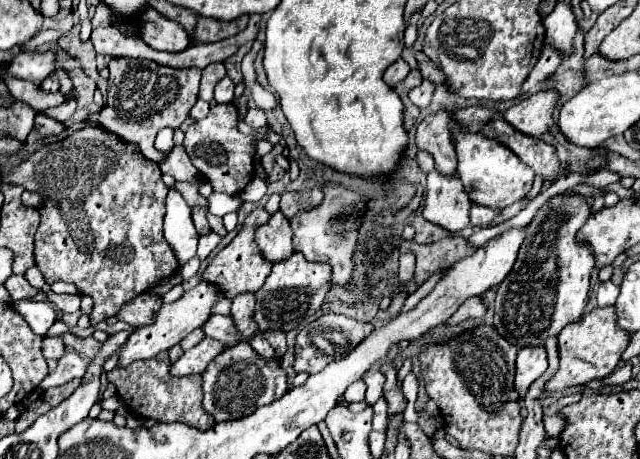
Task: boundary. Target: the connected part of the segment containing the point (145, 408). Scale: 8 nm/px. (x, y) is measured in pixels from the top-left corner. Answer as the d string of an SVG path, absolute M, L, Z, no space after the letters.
M164 351L152 359L142 359L142 361L134 361L128 367L112 369L108 373L108 381L116 385L118 397L126 403L130 413L138 417L156 419L160 423L182 421L200 431L214 427L216 421L202 407L202 375L172 377L170 367L172 363L168 359L168 351Z

